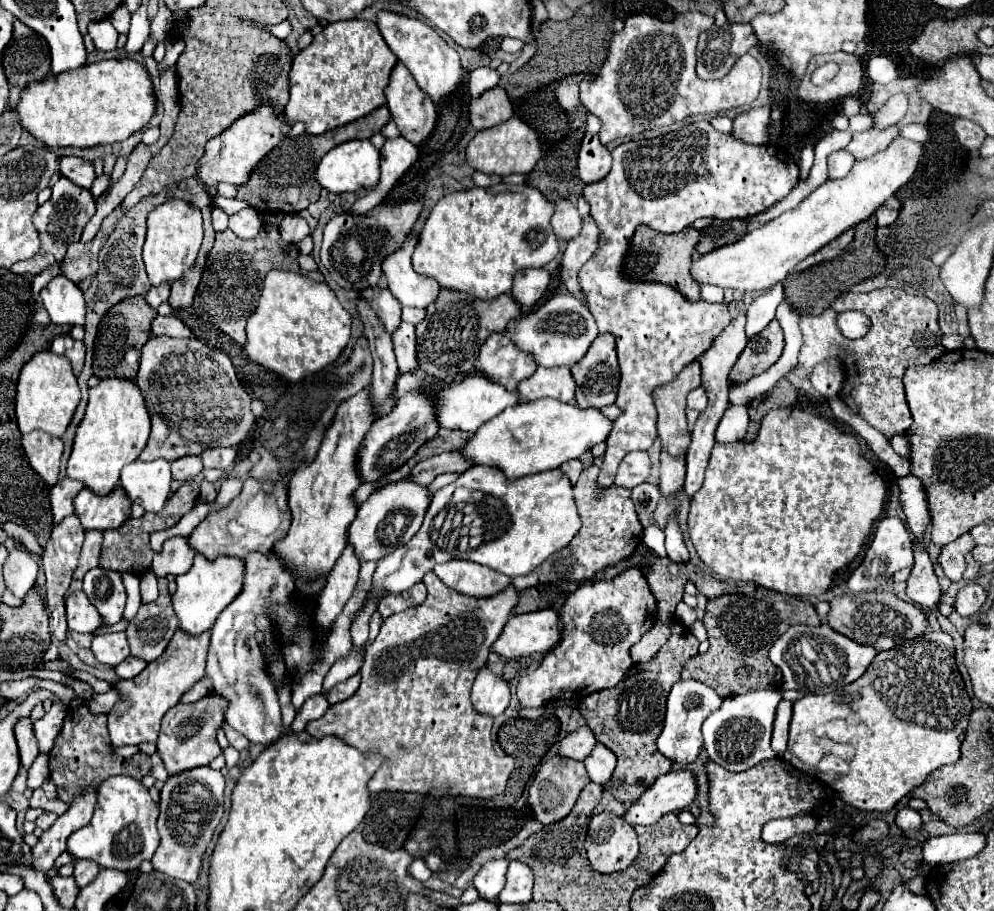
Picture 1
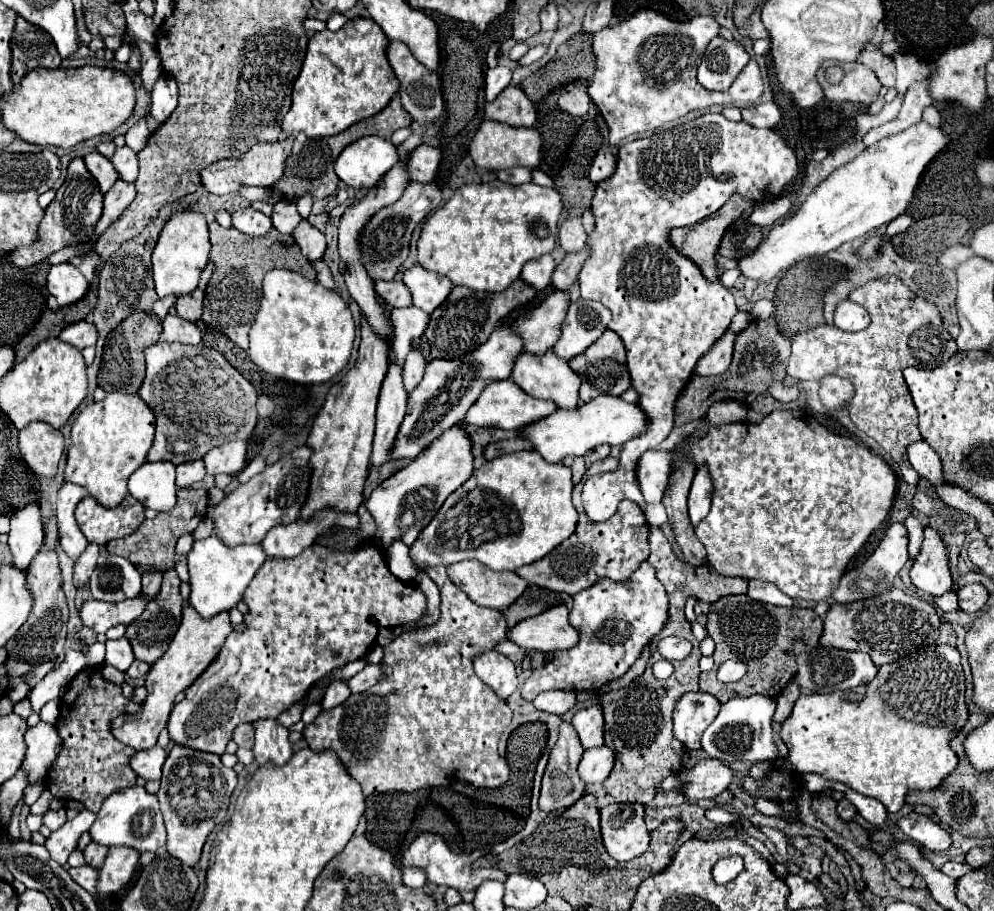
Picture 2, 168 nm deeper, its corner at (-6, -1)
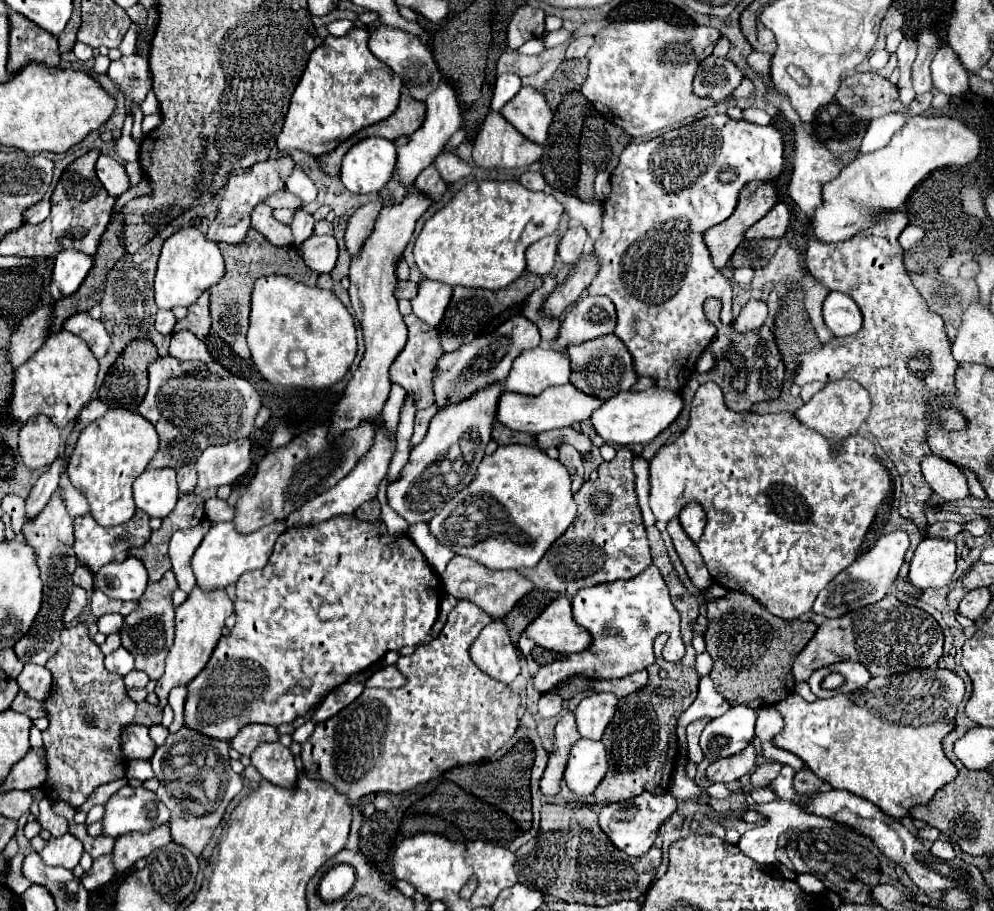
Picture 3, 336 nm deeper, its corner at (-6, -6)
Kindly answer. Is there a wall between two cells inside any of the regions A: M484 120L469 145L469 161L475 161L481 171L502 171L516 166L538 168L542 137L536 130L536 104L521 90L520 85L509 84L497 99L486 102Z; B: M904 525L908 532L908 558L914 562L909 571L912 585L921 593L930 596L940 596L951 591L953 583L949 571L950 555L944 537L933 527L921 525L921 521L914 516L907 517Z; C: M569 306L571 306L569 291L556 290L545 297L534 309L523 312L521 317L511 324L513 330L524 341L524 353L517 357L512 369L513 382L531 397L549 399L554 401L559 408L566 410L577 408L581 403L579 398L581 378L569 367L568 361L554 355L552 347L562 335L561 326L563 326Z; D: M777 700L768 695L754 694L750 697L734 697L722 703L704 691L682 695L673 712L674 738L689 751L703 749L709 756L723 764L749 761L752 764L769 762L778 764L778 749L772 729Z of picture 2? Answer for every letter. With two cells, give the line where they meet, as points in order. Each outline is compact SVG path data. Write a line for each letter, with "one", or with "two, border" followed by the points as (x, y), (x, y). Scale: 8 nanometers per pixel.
A: two, border (485, 119), (499, 120), (517, 127), (535, 128)
B: two, border (926, 527), (923, 530), (922, 542), (914, 562)
C: two, border (551, 350), (547, 349), (541, 354), (535, 354), (530, 351), (524, 352)
D: two, border (721, 704), (718, 713), (700, 735), (699, 742), (701, 747)

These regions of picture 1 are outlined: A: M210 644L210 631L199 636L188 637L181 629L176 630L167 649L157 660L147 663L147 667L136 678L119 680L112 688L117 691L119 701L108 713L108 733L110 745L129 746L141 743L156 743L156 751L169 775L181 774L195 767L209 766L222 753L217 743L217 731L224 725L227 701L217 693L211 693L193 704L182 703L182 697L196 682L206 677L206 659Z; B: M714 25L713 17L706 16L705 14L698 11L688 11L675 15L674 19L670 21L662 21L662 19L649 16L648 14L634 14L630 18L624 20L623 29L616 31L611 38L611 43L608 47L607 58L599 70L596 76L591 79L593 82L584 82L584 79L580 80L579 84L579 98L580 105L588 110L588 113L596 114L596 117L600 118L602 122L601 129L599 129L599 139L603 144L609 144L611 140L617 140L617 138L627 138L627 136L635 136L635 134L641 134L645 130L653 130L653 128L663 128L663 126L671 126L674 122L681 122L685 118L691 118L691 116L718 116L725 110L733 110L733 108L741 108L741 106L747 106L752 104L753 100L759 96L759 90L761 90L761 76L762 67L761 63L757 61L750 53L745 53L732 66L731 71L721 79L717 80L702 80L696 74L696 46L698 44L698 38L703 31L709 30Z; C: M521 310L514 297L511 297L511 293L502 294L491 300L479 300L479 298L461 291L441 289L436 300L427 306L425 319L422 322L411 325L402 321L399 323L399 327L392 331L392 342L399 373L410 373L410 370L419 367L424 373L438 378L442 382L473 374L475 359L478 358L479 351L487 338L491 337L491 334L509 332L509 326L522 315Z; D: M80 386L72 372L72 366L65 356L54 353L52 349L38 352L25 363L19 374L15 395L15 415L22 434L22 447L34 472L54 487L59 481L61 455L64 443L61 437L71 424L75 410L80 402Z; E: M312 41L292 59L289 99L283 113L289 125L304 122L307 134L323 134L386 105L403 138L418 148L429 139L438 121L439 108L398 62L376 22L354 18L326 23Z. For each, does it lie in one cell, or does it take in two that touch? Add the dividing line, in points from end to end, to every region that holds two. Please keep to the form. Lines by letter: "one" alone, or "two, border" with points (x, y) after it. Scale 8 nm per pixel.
A: two, border (181, 703), (179, 702), (171, 707), (162, 716), (156, 743)
B: one
C: two, border (416, 325), (415, 354), (418, 366)
D: two, border (22, 435), (34, 429), (41, 429), (60, 439)
E: two, border (397, 61), (383, 90), (386, 104)

